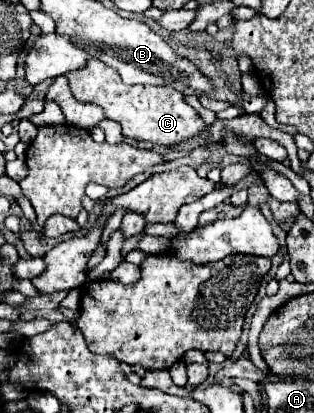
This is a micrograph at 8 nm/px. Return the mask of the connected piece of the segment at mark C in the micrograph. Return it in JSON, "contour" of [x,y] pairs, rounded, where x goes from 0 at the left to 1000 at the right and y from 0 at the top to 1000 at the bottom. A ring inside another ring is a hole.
{"contour":[[[287,136],[287,150],[274,150],[274,165],[236,169],[210,179],[223,218],[242,242],[255,247],[293,247],[318,257],[338,276],[338,286],[369,291],[389,300],[389,324],[401,334],[427,334],[446,344],[484,344],[510,354],[554,354],[573,344],[618,339],[656,320],[656,295],[637,286],[637,276],[586,247],[580,223],[567,223],[548,208],[408,208],[382,194],[376,174],[338,155],[325,155],[312,140]]]}

